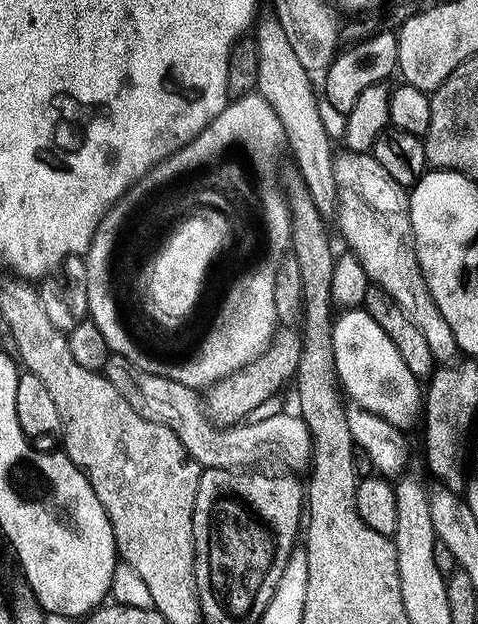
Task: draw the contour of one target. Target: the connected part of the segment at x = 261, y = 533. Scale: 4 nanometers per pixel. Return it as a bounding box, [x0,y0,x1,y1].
[202,491,294,605]

